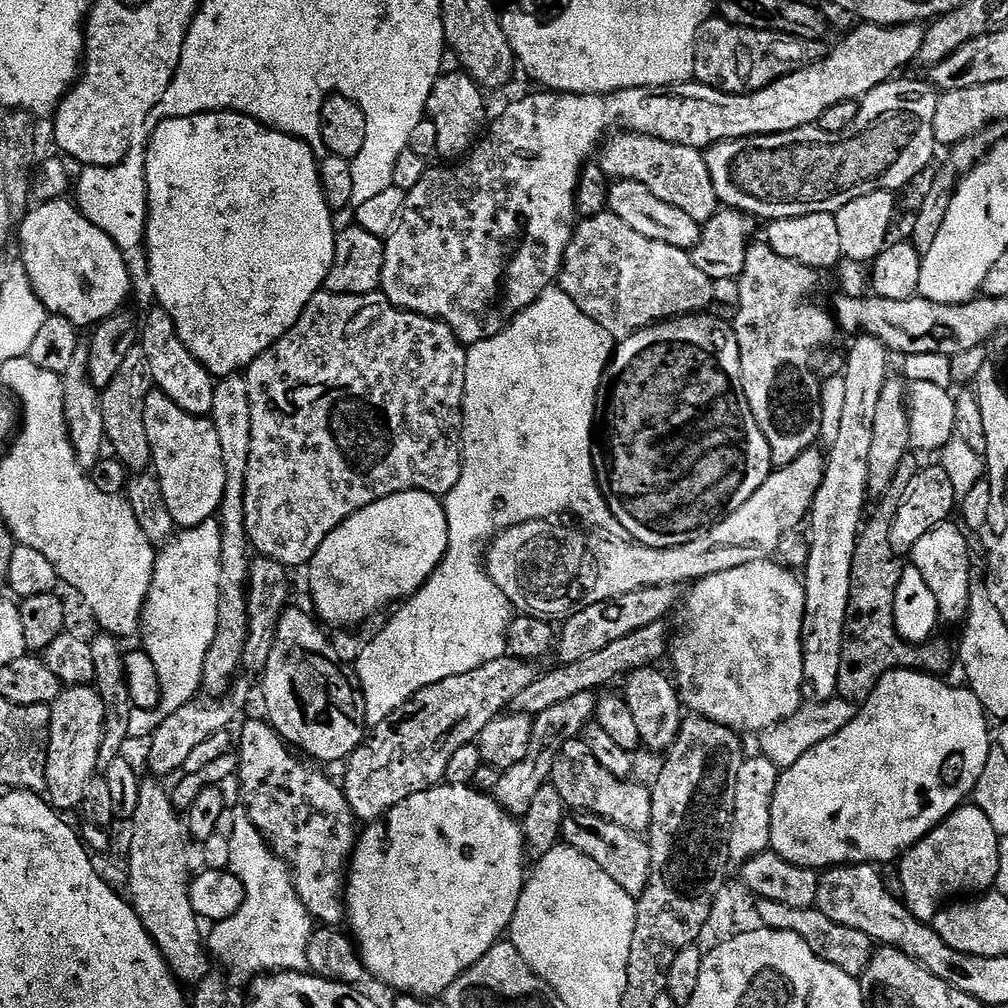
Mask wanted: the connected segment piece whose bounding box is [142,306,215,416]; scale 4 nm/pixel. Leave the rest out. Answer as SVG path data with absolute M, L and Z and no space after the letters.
M159 306L153 309L144 320L144 340L142 340L153 385L159 391L165 392L175 404L182 406L182 410L195 416L208 416L214 400L213 376L199 364L194 354L190 354L190 350L186 350L182 338L178 338L178 330L170 314L166 314Z

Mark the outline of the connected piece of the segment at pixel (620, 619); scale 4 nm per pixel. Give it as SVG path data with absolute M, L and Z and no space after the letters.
M659 584L653 588L634 590L630 594L618 594L618 598L606 598L606 602L594 602L594 606L578 610L578 614L563 621L564 629L561 632L559 629L554 644L555 655L560 655L559 663L582 662L582 658L590 658L590 654L606 650L610 642L618 642L618 638L626 638L626 634L634 634L634 630L661 623L665 619L664 615L676 604L676 592L675 587Z

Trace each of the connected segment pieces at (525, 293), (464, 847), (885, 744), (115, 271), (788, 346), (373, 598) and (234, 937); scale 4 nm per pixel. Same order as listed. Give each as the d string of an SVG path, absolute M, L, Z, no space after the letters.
M864 22L859 26L861 28L854 29L837 48L833 47L824 60L819 60L816 64L792 72L762 90L743 92L740 96L734 96L731 92L719 92L717 88L711 88L699 82L685 82L670 84L666 88L623 88L617 92L605 92L599 96L594 94L579 96L576 92L536 90L540 92L514 101L493 122L492 133L488 137L485 135L459 163L455 166L444 166L448 168L429 167L422 174L422 178L418 178L418 186L414 186L405 195L400 216L396 219L392 231L388 233L384 240L384 265L382 266L380 288L385 298L396 308L405 308L408 312L432 316L436 320L441 320L443 324L448 324L452 327L453 334L465 346L477 344L494 334L498 334L518 313L530 307L547 288L553 287L559 281L560 272L564 269L564 255L569 242L572 240L574 225L578 220L576 187L580 185L580 173L584 171L586 165L593 159L594 153L601 147L606 134L611 133L613 129L619 126L621 129L630 132L637 132L650 138L658 138L662 142L674 142L678 146L690 146L691 148L707 150L714 144L721 144L724 140L741 140L747 136L773 136L779 132L789 132L795 128L806 128L815 125L822 118L822 114L826 114L826 110L830 110L830 106L838 106L838 102L846 102L847 100L859 101L878 85L887 84L899 73L896 72L899 68L906 67L911 60L915 61L919 57L922 38L924 37L924 28L920 24L893 24L889 26L887 24Z
M441 783L435 788L414 794L406 798L398 806L394 806L378 820L373 820L368 828L359 833L356 849L352 852L350 867L346 873L346 924L360 956L364 959L364 967L369 977L377 976L384 984L389 984L400 994L429 998L428 996L443 997L448 988L463 972L470 970L482 954L486 954L496 944L501 943L500 936L509 931L514 918L514 910L520 901L524 889L526 868L526 845L524 834L517 817L511 816L489 793L477 792L475 788L466 784Z
M898 668L894 672L887 672L874 686L870 698L859 705L856 717L850 722L850 726L842 726L834 738L826 738L826 742L818 742L814 750L802 754L794 766L783 769L780 773L780 781L776 783L772 809L770 810L770 838L772 839L771 851L777 852L782 859L791 864L797 864L803 868L815 868L827 870L838 868L845 864L871 864L873 866L885 866L891 862L899 861L908 849L915 846L919 840L928 835L933 828L938 827L946 817L965 803L964 800L973 795L976 790L978 778L982 778L982 770L986 770L986 758L994 747L994 740L988 737L989 717L986 715L980 699L972 693L967 686L955 688L947 684L947 679L930 676L927 672L914 672L910 668Z
M71 199L29 207L19 221L18 236L19 232L18 260L24 264L34 294L51 315L65 316L77 326L95 326L123 307L122 302L132 288L125 253L98 226L91 224Z
M760 242L749 247L744 273L738 278L740 303L734 312L734 331L742 362L742 386L746 402L750 402L754 422L758 422L758 430L762 430L770 446L772 463L776 468L790 466L794 458L801 456L820 440L822 380L820 376L816 377L816 372L812 369L812 352L818 351L820 344L830 343L832 331L837 331L838 328L831 311L823 312L820 308L812 308L811 302L804 297L812 296L819 290L820 276L817 269L802 266L790 258L782 258L782 254L775 252L768 243Z
M416 488L390 494L350 514L350 518L346 518L346 522L342 522L342 526L334 529L326 542L318 546L314 558L306 565L308 588L312 591L312 604L317 612L315 615L325 625L337 624L340 628L348 628L351 624L360 624L378 615L383 608L391 609L397 602L415 594L436 573L436 567L444 561L447 549L448 523L441 497Z
M251 822L243 823L234 825L232 832L227 833L230 842L227 871L233 872L238 882L244 884L244 901L230 918L211 925L206 948L224 963L229 981L247 985L261 974L305 971L306 946L314 931L314 921L306 906L302 906L302 898L298 898L288 863L268 847L264 836Z

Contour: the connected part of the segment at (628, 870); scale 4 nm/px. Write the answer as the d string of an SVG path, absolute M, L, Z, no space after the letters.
M580 810L565 815L562 840L567 847L577 848L598 862L598 866L602 866L602 870L606 870L606 874L610 874L610 878L614 878L614 882L618 882L618 886L622 886L622 890L626 890L632 897L638 898L646 890L652 874L652 850L643 835L626 830L610 820L603 820L593 812Z

